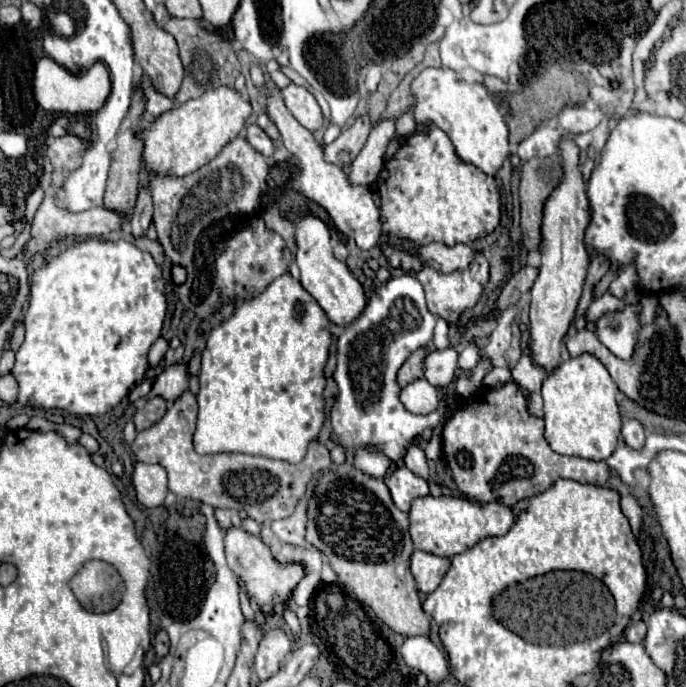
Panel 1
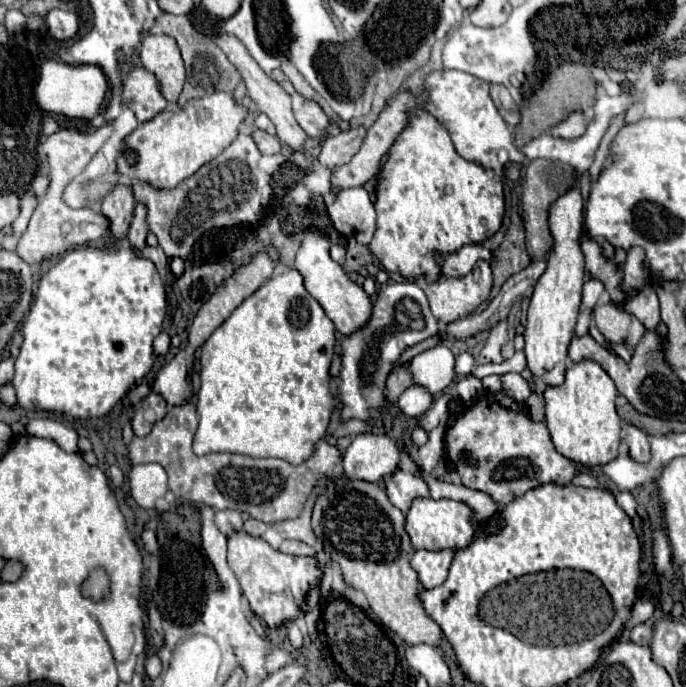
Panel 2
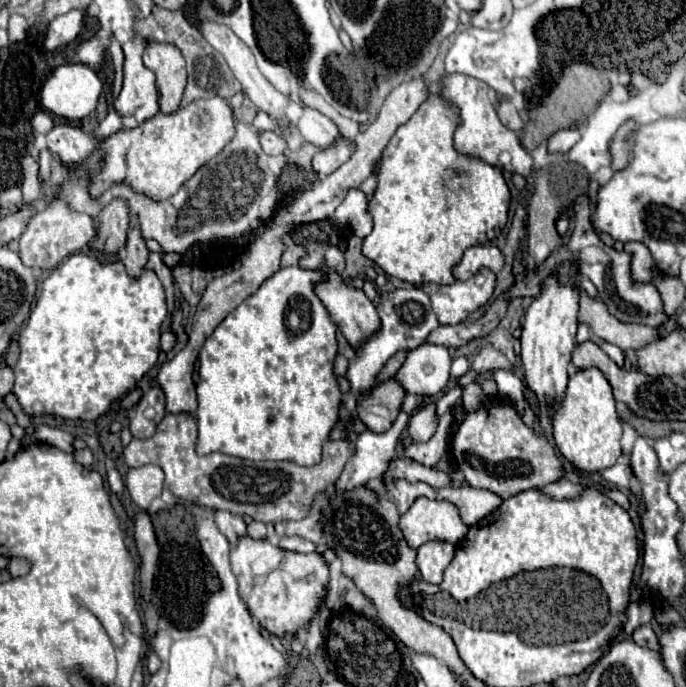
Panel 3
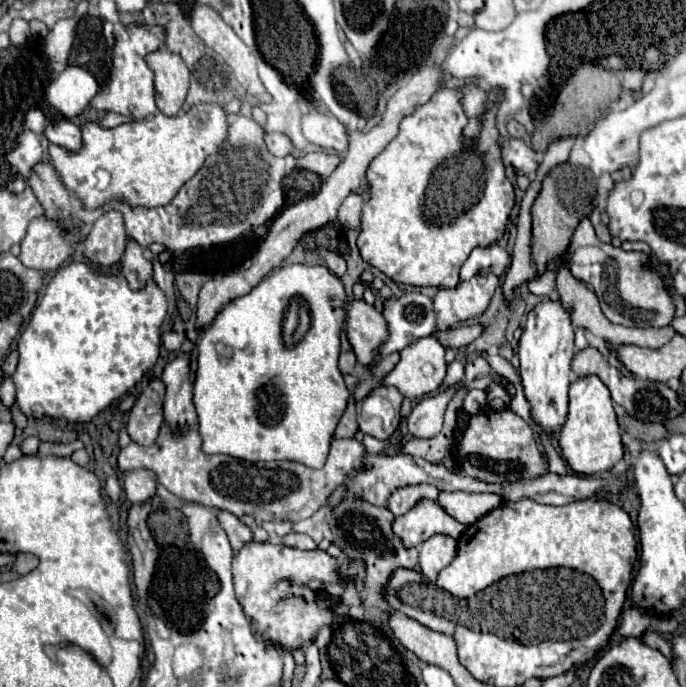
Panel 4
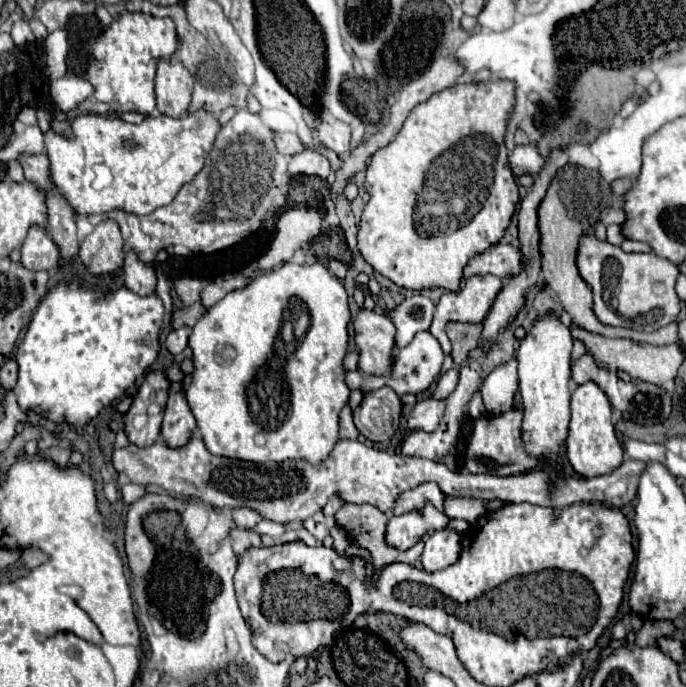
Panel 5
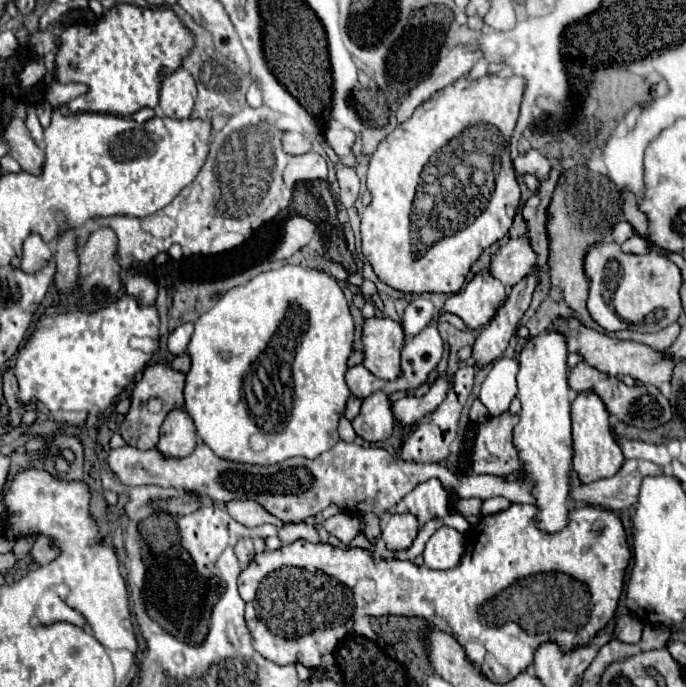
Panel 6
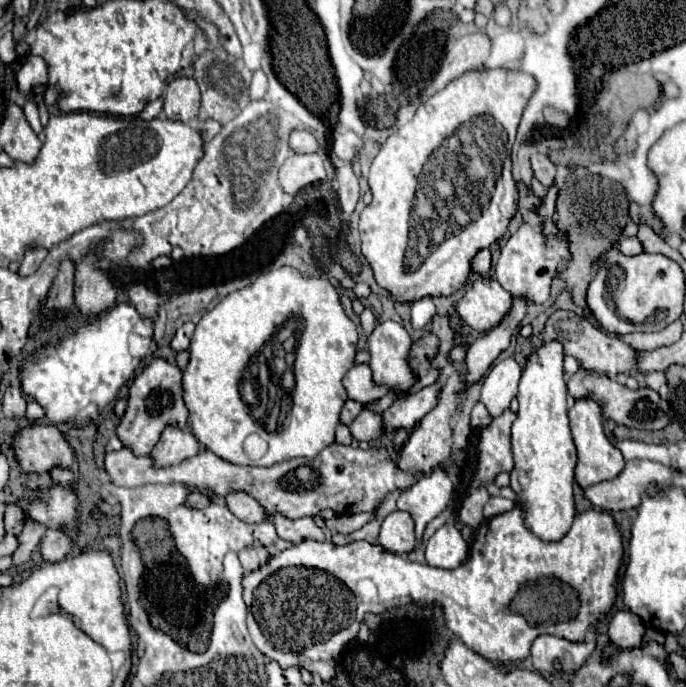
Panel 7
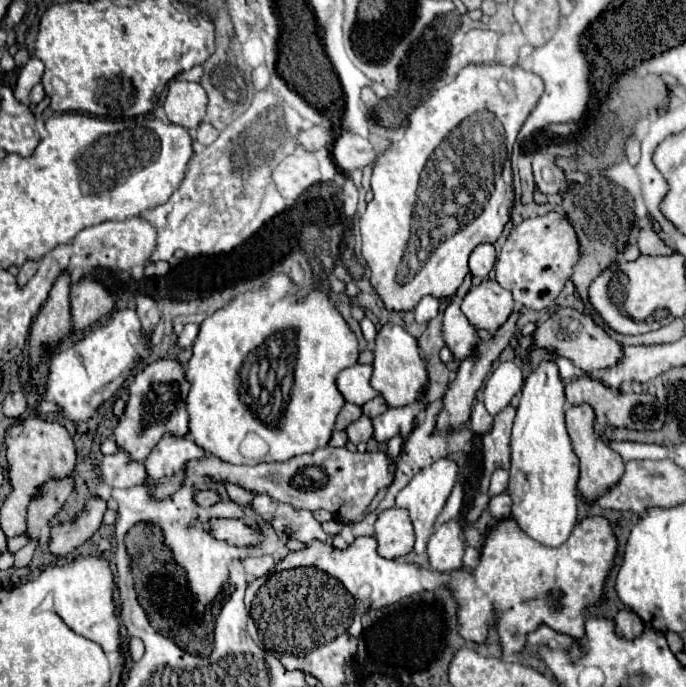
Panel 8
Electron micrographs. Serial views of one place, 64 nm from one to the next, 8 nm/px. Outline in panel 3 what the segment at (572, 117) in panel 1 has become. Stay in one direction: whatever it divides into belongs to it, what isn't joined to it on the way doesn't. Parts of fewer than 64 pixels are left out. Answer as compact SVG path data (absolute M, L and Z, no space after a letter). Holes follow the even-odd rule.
M568 128L568 130L560 130L554 136L550 136L548 140L548 154L566 154L574 144L578 142L578 128Z

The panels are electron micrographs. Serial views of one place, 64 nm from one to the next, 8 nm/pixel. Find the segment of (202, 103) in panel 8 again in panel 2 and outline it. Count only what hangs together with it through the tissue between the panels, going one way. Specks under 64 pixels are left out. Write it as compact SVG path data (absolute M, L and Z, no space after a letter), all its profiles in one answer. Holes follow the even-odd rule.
M144 34L140 62L148 72L156 76L162 96L166 100L178 100L186 74L176 40L170 36Z

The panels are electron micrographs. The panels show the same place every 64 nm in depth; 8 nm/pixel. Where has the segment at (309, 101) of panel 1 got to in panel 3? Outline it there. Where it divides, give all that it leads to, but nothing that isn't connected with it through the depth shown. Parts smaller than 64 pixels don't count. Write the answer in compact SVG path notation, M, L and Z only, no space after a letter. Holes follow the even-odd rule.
M304 108L304 114L298 120L298 128L306 142L320 148L328 148L328 144L336 144L336 140L340 140L338 126L328 116L312 108Z

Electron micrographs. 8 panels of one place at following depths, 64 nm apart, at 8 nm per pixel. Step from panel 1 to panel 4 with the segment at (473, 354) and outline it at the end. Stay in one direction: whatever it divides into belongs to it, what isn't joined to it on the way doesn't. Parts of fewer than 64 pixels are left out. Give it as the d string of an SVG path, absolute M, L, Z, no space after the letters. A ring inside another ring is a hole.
M454 360L454 362L448 366L448 372L446 372L446 378L444 378L442 388L444 388L444 390L446 390L446 388L452 388L452 386L456 386L462 378L464 378L464 366L462 366L462 362Z

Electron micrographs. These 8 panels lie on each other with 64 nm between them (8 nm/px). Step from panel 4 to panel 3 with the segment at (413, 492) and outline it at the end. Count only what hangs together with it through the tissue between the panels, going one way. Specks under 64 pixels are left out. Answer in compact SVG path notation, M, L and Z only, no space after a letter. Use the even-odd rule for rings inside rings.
M396 480L388 486L388 500L398 508L400 514L406 514L406 510L414 504L416 498L426 496L426 498L436 498L436 490L424 482L410 484L406 480Z

